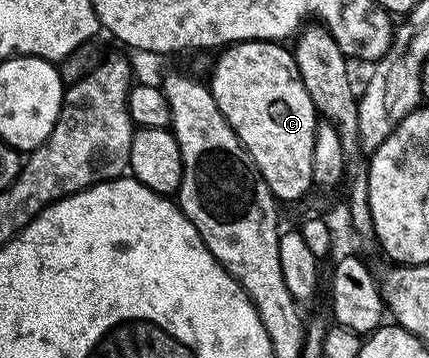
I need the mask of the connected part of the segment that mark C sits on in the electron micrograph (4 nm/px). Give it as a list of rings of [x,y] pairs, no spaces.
[[[251,39],[247,43],[226,46],[218,55],[221,56],[213,67],[213,80],[208,80],[207,86],[215,97],[223,117],[227,117],[231,129],[235,129],[239,141],[247,149],[263,181],[267,181],[274,199],[284,201],[303,198],[313,187],[311,153],[315,149],[315,129],[319,116],[299,77],[292,50],[277,41]]]

